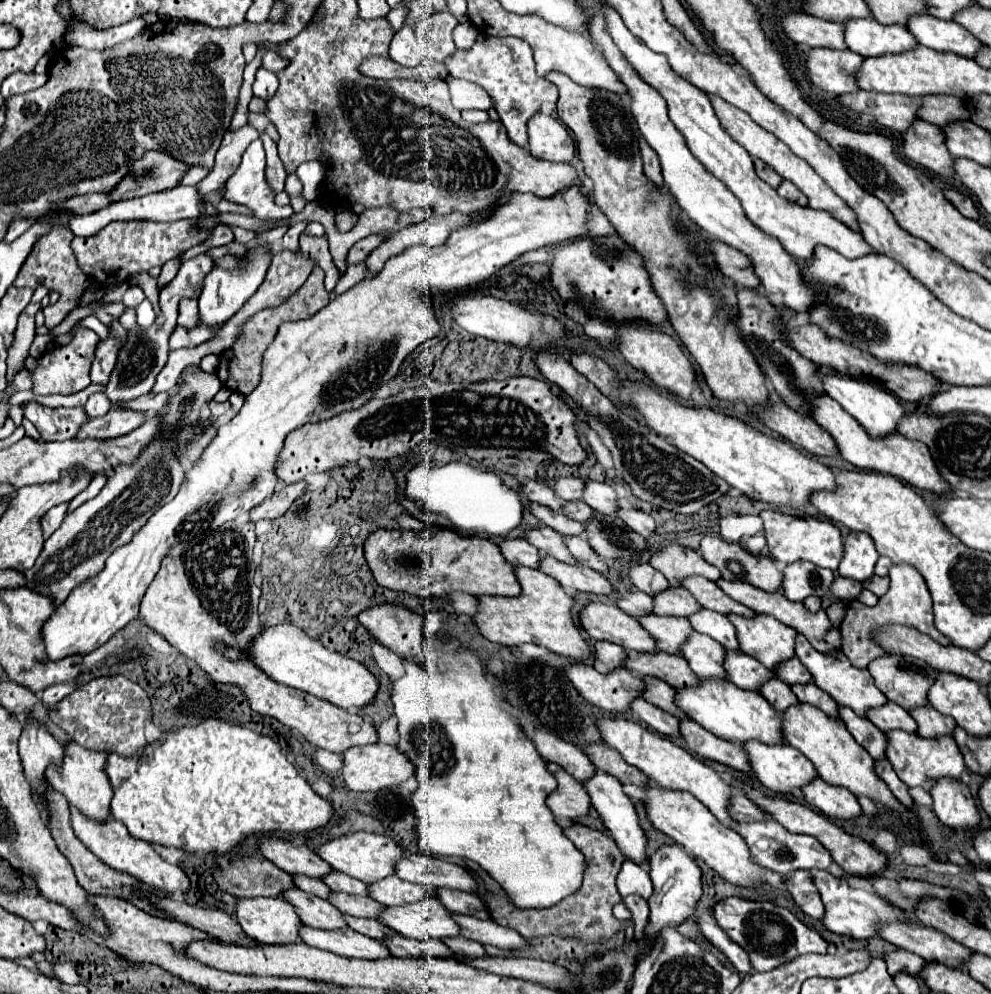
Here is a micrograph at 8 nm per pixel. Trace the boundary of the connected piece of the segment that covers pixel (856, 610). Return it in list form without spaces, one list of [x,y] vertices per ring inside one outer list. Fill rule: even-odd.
[[[900,563],[900,565],[892,565],[890,567],[890,589],[886,595],[882,595],[878,599],[878,603],[874,607],[866,607],[860,601],[850,601],[846,607],[846,617],[840,625],[840,635],[842,635],[842,651],[844,655],[852,661],[852,665],[864,669],[868,667],[870,661],[874,661],[876,657],[888,655],[882,647],[878,647],[870,633],[882,625],[888,623],[904,623],[910,627],[916,627],[918,631],[930,635],[934,641],[948,645],[948,637],[944,637],[936,627],[934,627],[934,615],[932,615],[932,599],[930,599],[930,591],[926,587],[924,577],[908,563]]]

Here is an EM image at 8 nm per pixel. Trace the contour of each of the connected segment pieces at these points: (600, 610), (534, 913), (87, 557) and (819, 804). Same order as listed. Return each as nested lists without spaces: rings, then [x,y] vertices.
[[[590,601],[580,611],[580,625],[592,639],[610,641],[634,651],[656,651],[656,643],[648,631],[644,631],[634,617],[626,615],[616,605]]]
[[[574,825],[570,829],[564,829],[564,835],[574,841],[574,845],[584,853],[586,857],[586,871],[582,887],[570,895],[564,897],[564,901],[548,907],[548,909],[516,909],[510,901],[504,899],[502,893],[490,893],[486,895],[486,905],[490,911],[492,921],[504,927],[516,929],[524,939],[534,939],[542,935],[564,935],[564,937],[580,937],[584,941],[606,941],[610,939],[618,929],[626,929],[630,921],[618,921],[612,915],[612,907],[622,901],[616,889],[616,873],[620,871],[620,865],[624,861],[618,845],[614,839],[602,831],[588,829],[584,825]]]
[[[172,437],[166,441],[152,441],[132,465],[120,465],[120,469],[114,469],[94,499],[66,515],[58,531],[44,543],[36,565],[24,571],[28,589],[52,595],[58,603],[64,601],[76,585],[104,569],[108,555],[116,551],[116,547],[128,543],[144,521],[178,493],[182,481],[184,469],[180,461],[176,461],[176,445],[172,445]]]
[[[816,777],[816,781],[812,781],[812,785],[806,785],[802,793],[804,793],[804,799],[808,801],[808,805],[816,807],[826,817],[854,819],[854,817],[862,815],[856,795],[852,795],[844,787],[826,785],[820,777]]]

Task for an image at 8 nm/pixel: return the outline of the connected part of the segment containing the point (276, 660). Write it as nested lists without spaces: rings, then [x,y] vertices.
[[[294,625],[266,627],[262,635],[252,641],[250,659],[274,681],[306,691],[348,711],[360,711],[368,707],[374,701],[380,685],[378,677],[372,675],[360,661],[326,649],[318,639],[308,637]]]

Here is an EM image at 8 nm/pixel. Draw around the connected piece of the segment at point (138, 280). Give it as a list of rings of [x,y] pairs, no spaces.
[[[136,273],[134,277],[130,277],[128,285],[138,285],[144,291],[144,295],[152,301],[154,309],[158,311],[158,281],[154,277],[150,277],[148,273]]]

